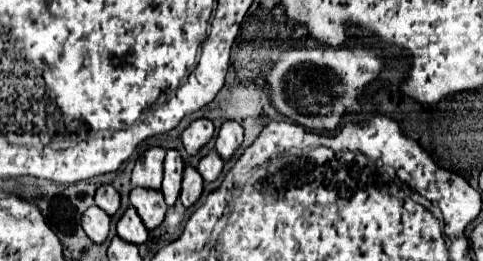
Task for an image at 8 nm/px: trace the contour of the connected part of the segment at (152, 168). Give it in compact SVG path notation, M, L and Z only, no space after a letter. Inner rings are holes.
M151 146L141 160L137 160L131 176L131 186L143 188L161 188L163 180L163 158L165 150L159 146Z

